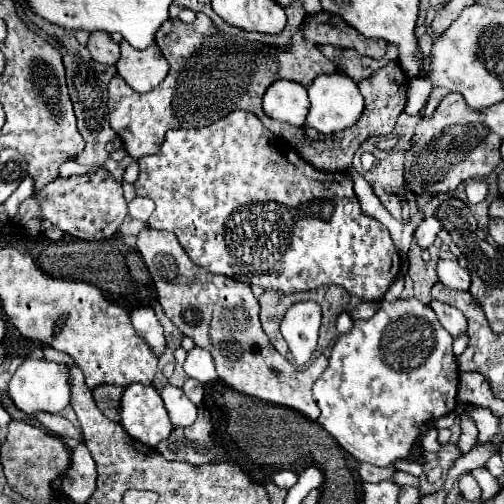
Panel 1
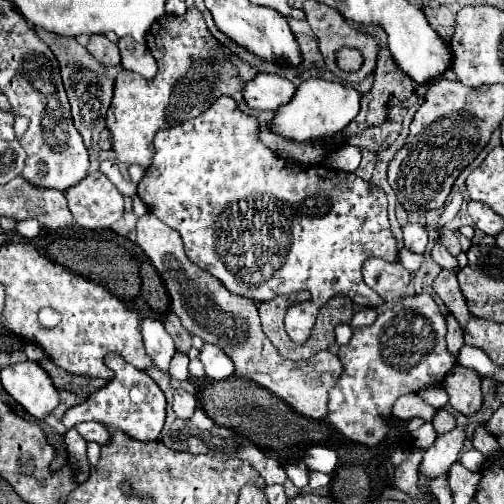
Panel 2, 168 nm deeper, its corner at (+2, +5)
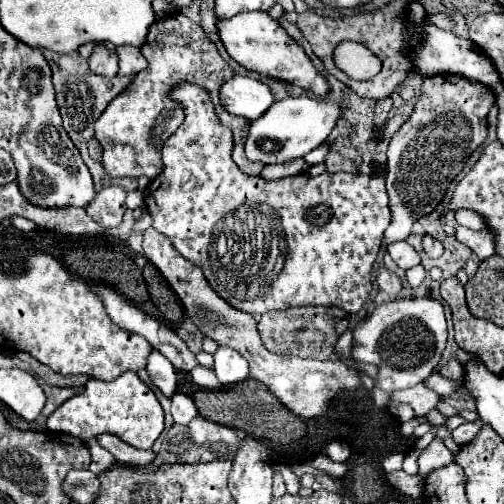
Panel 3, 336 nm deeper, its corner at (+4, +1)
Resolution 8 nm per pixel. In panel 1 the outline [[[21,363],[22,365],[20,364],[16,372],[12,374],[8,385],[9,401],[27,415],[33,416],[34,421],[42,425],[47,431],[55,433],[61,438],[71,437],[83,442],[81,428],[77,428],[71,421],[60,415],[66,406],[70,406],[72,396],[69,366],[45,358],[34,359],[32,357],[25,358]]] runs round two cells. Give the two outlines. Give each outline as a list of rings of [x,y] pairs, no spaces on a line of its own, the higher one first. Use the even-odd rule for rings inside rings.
[[[32,357],[25,358],[12,374],[7,393],[11,402],[18,409],[33,416],[37,412],[60,414],[61,411],[70,406],[72,387],[69,366],[57,363],[48,359],[37,359]]]
[[[45,412],[34,413],[34,421],[42,425],[47,431],[55,433],[61,438],[73,438],[83,442],[83,434],[81,428],[77,428],[71,421],[68,421],[60,414],[52,414]]]

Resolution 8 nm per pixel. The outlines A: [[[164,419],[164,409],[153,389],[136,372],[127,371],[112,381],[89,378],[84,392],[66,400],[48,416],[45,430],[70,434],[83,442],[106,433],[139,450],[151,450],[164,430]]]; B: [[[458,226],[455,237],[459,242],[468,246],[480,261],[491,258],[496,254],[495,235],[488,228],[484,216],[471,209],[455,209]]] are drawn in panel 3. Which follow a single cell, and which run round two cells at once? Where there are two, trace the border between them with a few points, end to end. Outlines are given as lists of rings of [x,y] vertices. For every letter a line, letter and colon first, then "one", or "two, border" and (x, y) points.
A: one
B: two, border (458, 225), (475, 230), (487, 227)

